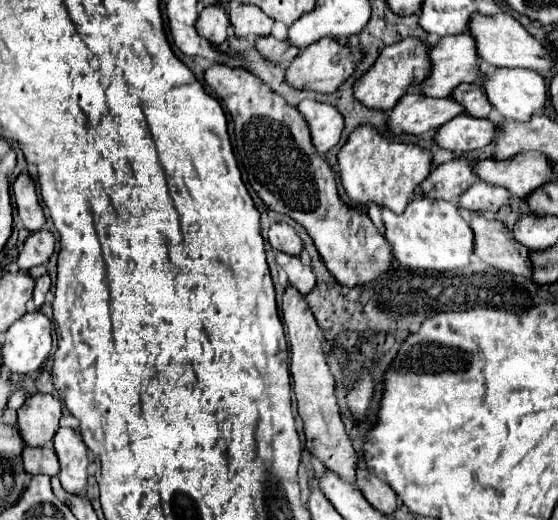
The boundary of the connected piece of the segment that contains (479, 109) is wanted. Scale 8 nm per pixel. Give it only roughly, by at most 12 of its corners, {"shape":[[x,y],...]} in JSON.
{"shape":[[459,84],[451,100],[467,116],[487,118],[493,110],[477,84]]}

